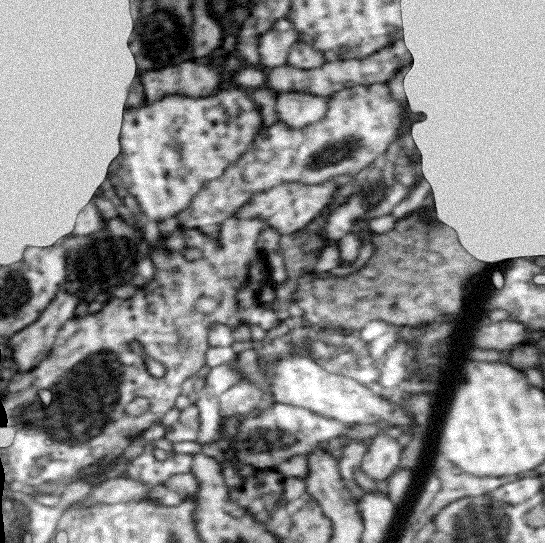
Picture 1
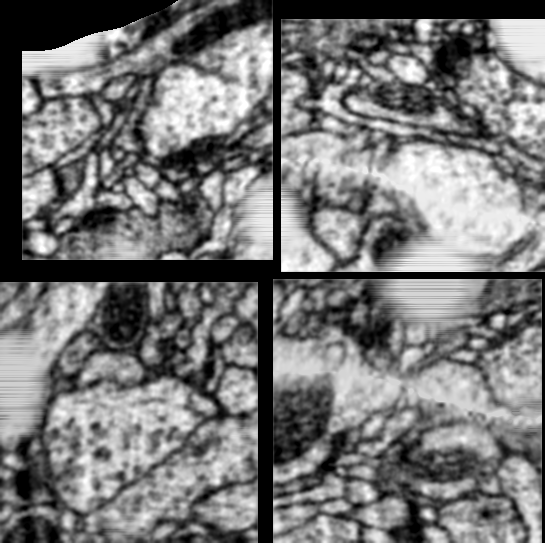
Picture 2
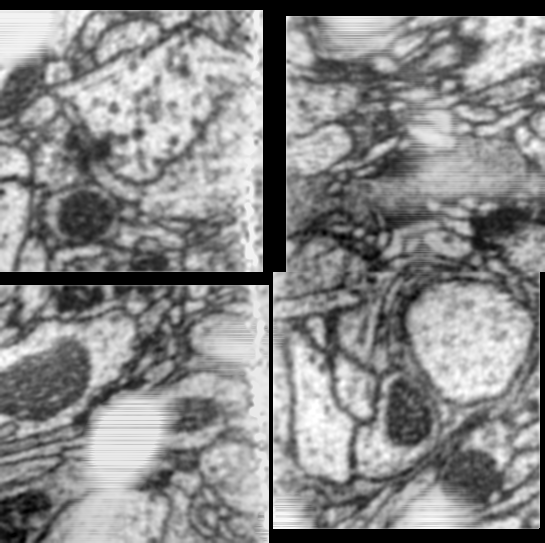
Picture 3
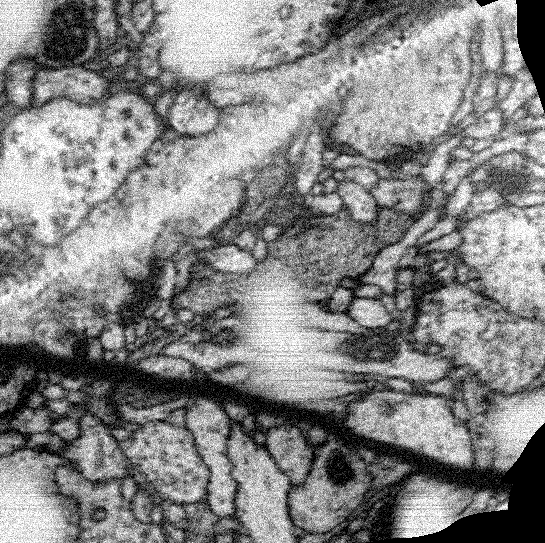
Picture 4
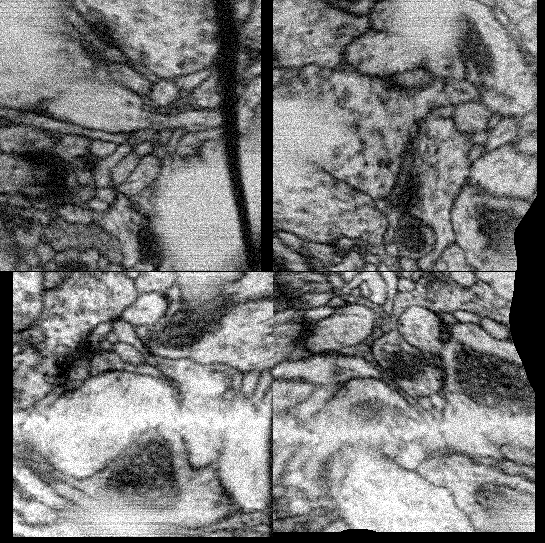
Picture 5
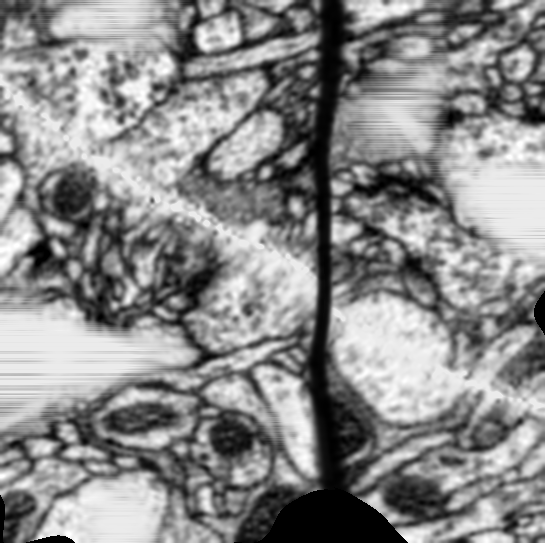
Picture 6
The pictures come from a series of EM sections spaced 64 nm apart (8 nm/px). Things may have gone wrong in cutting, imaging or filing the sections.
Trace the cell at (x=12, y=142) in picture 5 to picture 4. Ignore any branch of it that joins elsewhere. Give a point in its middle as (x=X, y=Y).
(x=491, y=124)

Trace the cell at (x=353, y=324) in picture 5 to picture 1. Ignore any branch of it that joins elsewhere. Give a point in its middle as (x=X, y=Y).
(x=298, y=382)

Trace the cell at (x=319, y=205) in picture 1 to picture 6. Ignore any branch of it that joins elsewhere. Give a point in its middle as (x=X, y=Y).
(x=261, y=135)

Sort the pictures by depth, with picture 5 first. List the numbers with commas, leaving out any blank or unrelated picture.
5, 6, 3, 2, 4, 1

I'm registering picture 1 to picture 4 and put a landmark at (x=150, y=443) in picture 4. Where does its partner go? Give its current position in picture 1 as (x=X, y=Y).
(x=262, y=493)

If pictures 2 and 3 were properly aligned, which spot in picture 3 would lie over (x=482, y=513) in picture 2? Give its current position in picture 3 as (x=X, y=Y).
(x=238, y=460)

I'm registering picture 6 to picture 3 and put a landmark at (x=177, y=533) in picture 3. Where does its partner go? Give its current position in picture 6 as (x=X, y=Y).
(x=177, y=523)

